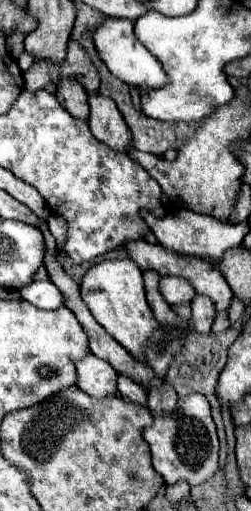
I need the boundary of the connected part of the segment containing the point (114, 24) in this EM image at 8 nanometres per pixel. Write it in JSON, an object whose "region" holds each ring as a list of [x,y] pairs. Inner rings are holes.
{"region":[[[107,18],[93,30],[93,42],[97,48],[97,54],[113,72],[117,78],[121,78],[125,84],[135,86],[135,88],[161,88],[167,84],[165,72],[161,64],[155,60],[153,54],[135,38],[133,34],[133,22],[125,18]]]}

